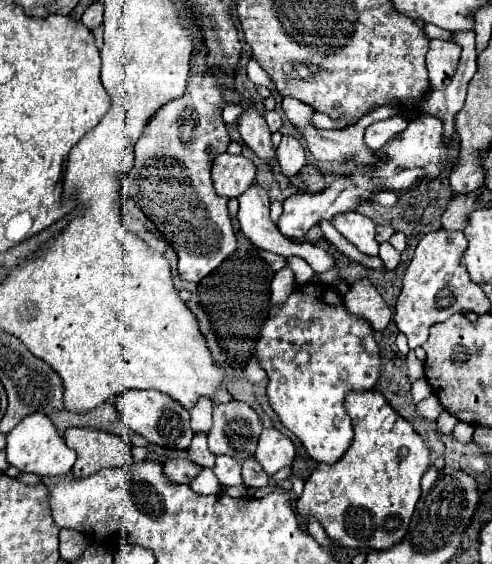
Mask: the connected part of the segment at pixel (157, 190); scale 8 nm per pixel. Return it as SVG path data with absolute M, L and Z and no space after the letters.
M206 69L204 73L198 73L188 79L186 93L178 99L168 101L162 105L148 121L144 135L136 143L136 159L134 167L124 173L122 187L126 197L130 197L144 215L160 229L164 239L174 247L178 253L178 273L186 281L200 281L208 273L212 273L226 257L230 257L236 251L236 237L232 231L232 223L228 217L228 201L224 197L216 197L214 185L212 185L212 163L214 159L224 153L230 145L230 135L226 129L226 123L222 121L222 111L228 103L240 103L244 97L236 91L228 91L212 73L212 69Z

